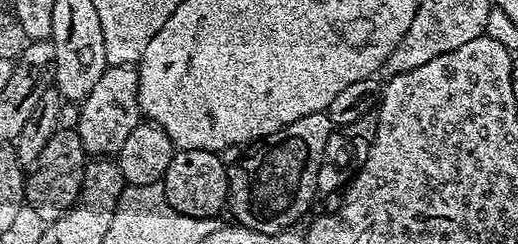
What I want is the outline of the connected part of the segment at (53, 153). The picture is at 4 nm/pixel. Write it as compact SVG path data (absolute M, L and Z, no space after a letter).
M59 127L52 138L48 138L48 146L40 150L40 158L29 169L26 178L26 199L25 203L42 219L42 222L49 222L60 218L73 208L82 194L82 183L84 182L84 170L88 157L84 150L84 142L80 142L80 134L77 127Z

